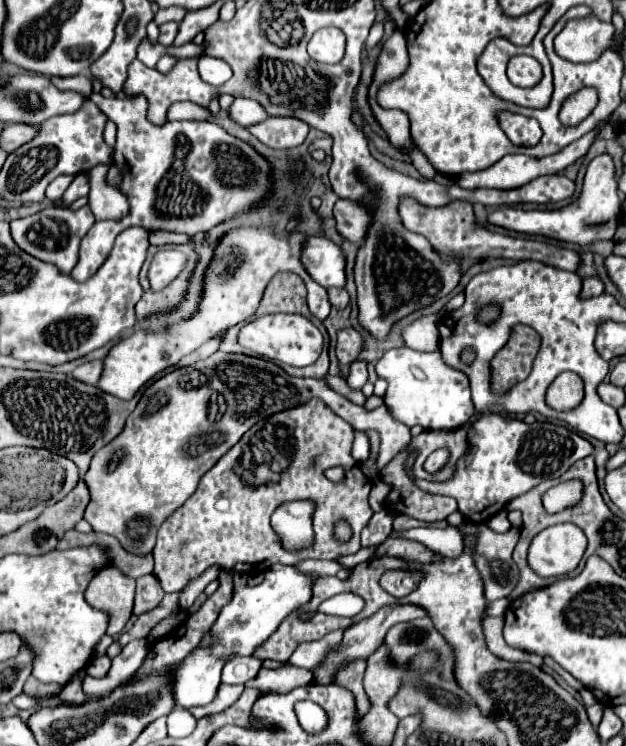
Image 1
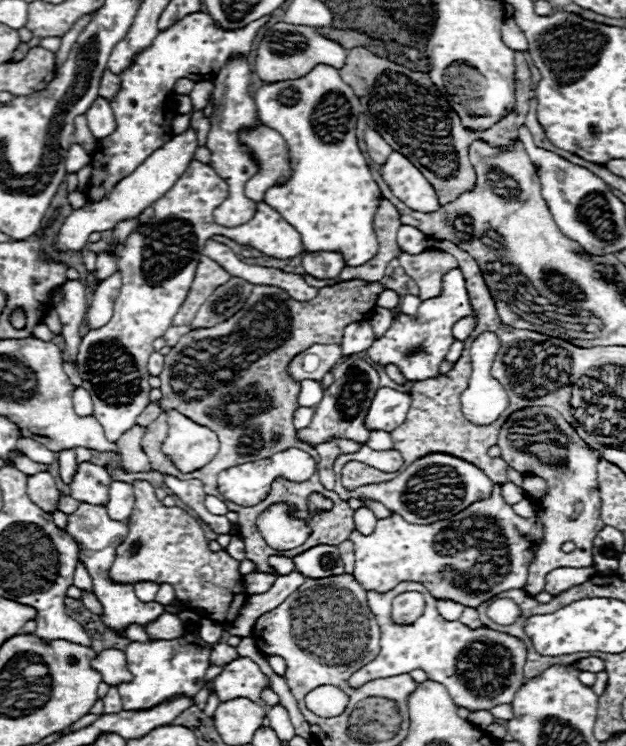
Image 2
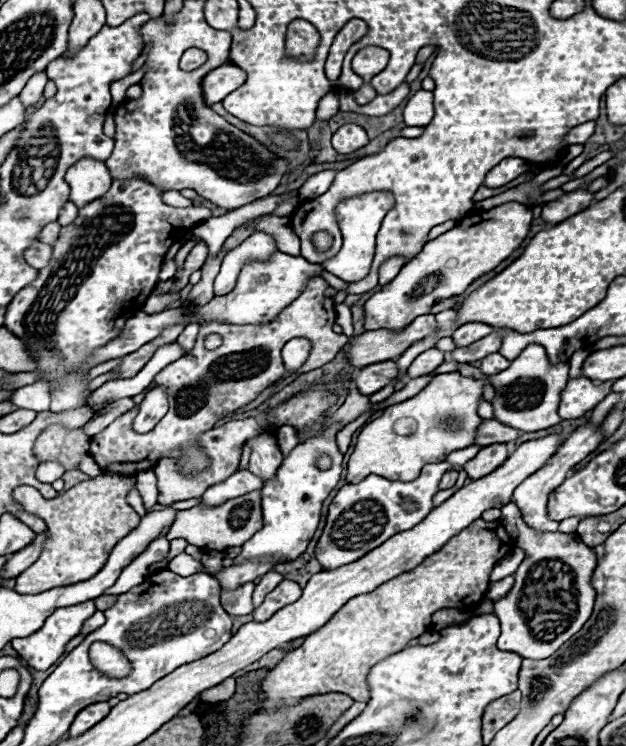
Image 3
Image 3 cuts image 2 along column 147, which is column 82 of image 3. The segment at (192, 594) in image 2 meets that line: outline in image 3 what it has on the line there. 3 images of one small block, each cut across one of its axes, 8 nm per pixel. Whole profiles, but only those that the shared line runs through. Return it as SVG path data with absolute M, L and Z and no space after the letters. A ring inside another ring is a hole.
M102 472L100 476L80 482L74 488L66 490L66 494L52 500L32 502L32 498L24 494L22 504L26 510L36 512L50 526L52 544L48 550L52 550L48 554L52 554L52 558L38 558L30 568L26 568L16 578L14 590L20 594L40 594L58 586L70 586L92 578L104 566L116 542L132 532L132 528L136 528L140 522L140 516L126 502L126 494L134 484L136 476L108 476Z

